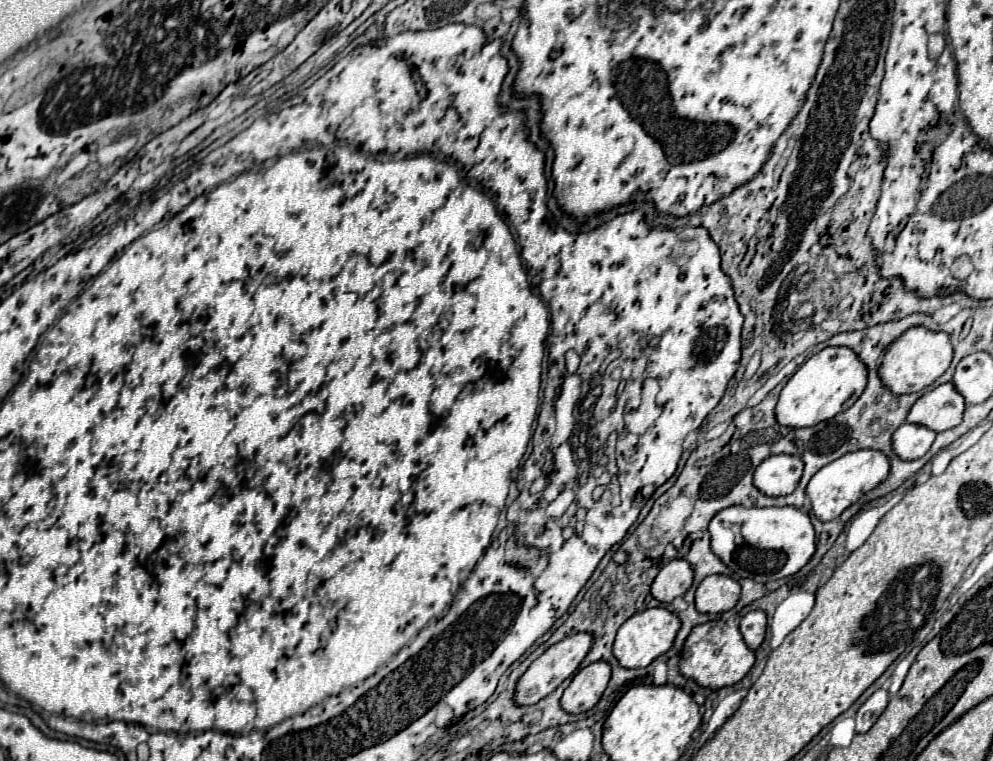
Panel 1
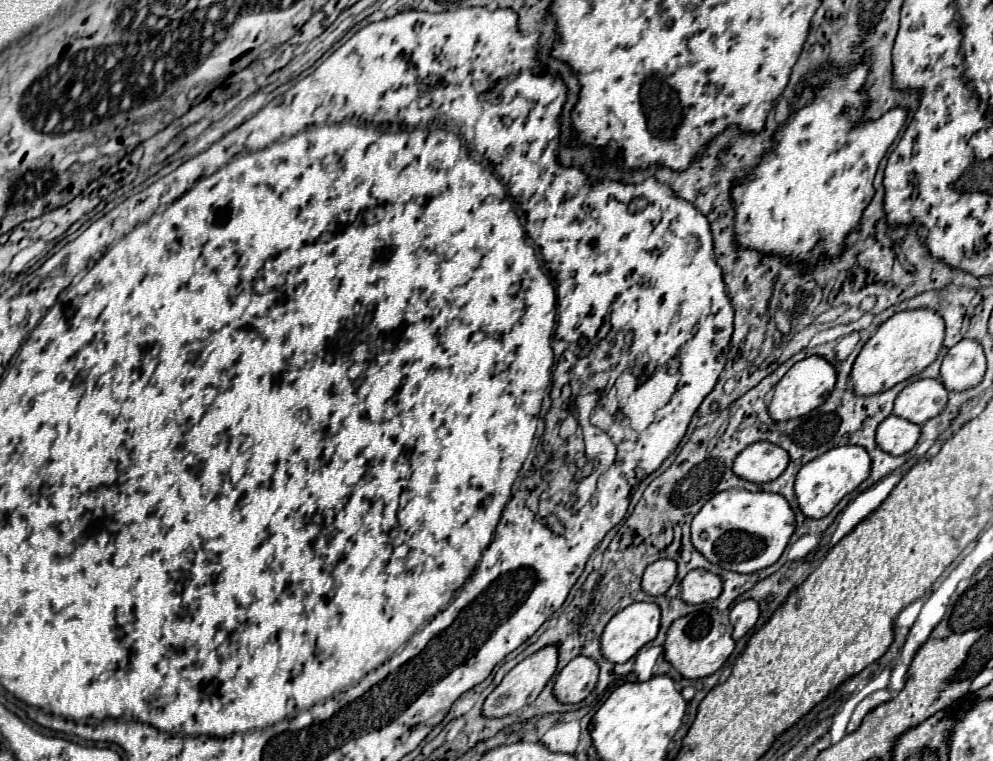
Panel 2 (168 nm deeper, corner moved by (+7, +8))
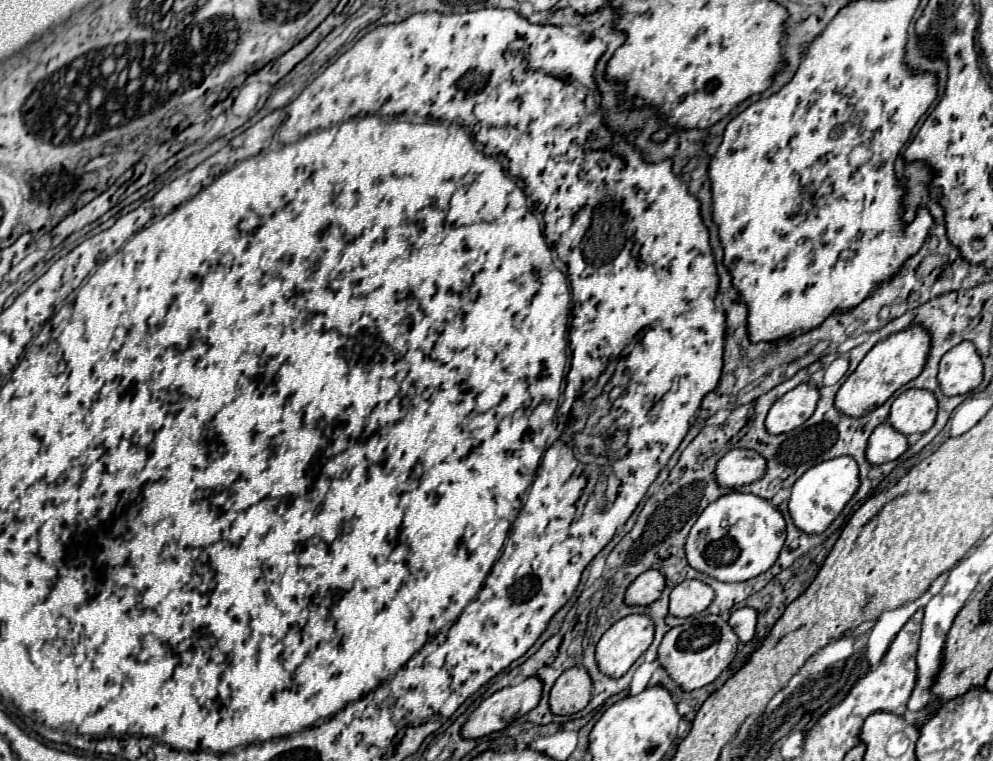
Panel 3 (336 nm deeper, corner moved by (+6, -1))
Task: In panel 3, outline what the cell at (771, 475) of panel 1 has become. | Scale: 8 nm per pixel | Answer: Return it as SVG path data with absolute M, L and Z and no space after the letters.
M732 449L716 467L716 479L722 487L750 485L766 475L766 459L752 449Z

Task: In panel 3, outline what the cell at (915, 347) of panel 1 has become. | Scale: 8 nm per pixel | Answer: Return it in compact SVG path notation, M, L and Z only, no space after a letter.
M908 325L906 329L896 331L896 333L888 335L886 339L878 341L866 353L866 357L860 361L856 371L850 373L846 377L846 381L842 383L842 387L838 389L838 393L836 393L838 411L842 411L844 415L850 415L850 417L862 417L862 415L870 413L872 409L880 407L902 385L906 385L908 381L912 381L914 377L918 377L922 373L922 369L926 367L926 361L928 361L930 345L932 345L930 333L922 325Z

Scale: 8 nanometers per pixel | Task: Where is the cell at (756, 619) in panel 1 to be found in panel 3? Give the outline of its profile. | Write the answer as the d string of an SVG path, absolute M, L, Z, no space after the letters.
M742 607L742 609L736 609L730 619L728 619L730 627L734 629L734 633L738 635L738 639L742 643L748 643L754 633L756 633L756 623L758 623L758 611L752 609L752 607Z

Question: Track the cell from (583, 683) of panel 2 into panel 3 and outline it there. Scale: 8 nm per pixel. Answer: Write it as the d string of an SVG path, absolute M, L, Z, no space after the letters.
M584 667L566 669L550 691L550 711L556 715L574 715L592 699L592 679Z

